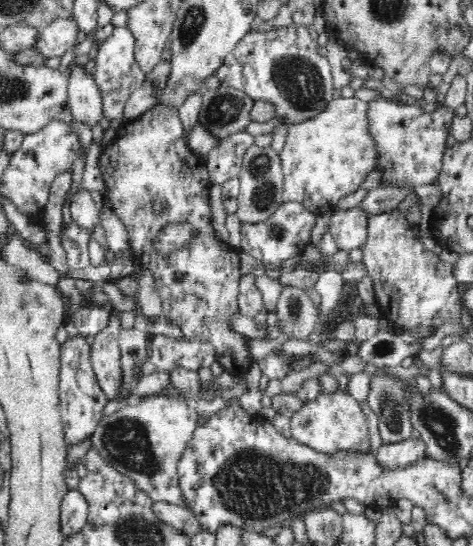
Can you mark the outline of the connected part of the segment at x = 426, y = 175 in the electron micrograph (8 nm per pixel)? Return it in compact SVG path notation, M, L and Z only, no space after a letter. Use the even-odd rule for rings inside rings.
M379 97L377 100L368 102L368 104L368 125L370 125L370 131L372 131L372 135L374 135L374 139L376 139L379 150L381 150L381 164L377 167L377 171L379 168L384 169L381 186L413 186L413 188L416 188L416 186L422 186L434 182L434 180L439 177L443 166L443 158L446 152L446 141L453 124L454 111L447 106L439 106L436 107L433 112L426 112L423 108L418 108L418 106L402 104L396 98L388 99Z

